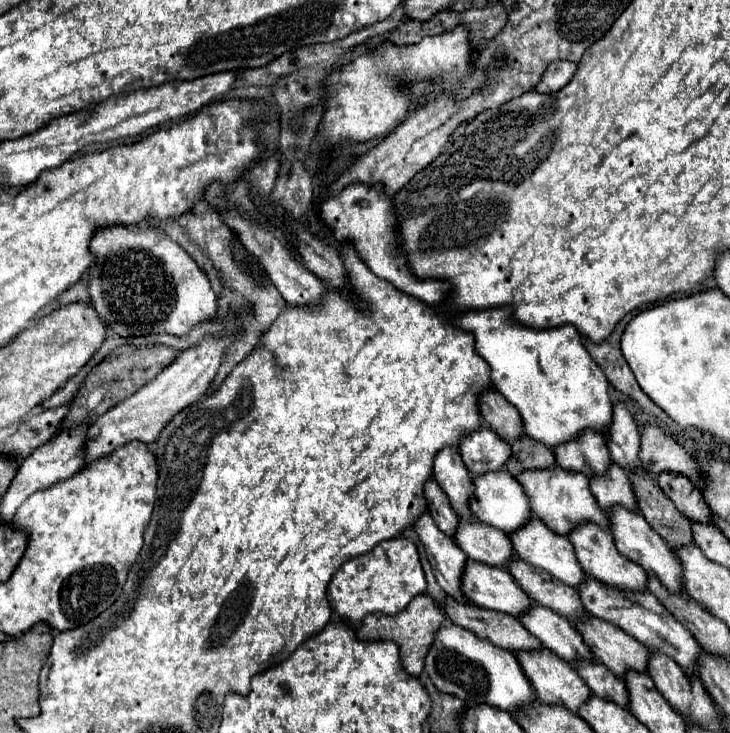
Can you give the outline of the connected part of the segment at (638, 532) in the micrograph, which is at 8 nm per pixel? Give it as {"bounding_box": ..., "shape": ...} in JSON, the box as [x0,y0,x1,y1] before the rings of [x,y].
{"bounding_box":[609,508,683,592],"shape":[[[613,508],[613,512],[609,512],[609,528],[611,528],[611,534],[613,534],[615,546],[623,556],[631,558],[639,566],[643,566],[647,572],[649,570],[655,572],[655,576],[671,592],[683,590],[683,582],[681,582],[683,568],[681,568],[679,560],[673,556],[673,550],[665,544],[665,540],[661,540],[661,536],[657,536],[657,532],[653,532],[653,528],[649,528],[647,520],[639,512],[629,512],[627,508]]]}

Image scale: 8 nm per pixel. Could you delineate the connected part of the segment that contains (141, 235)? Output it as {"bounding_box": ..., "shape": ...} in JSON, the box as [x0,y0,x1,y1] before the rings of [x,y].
{"bounding_box":[87,226,219,338],"shape":[[[153,226],[99,228],[91,240],[91,252],[95,254],[95,262],[89,270],[89,282],[87,282],[89,300],[91,300],[91,306],[97,310],[97,314],[105,320],[105,324],[115,334],[123,338],[149,336],[149,334],[185,336],[197,324],[215,320],[219,304],[209,278],[197,266],[197,262],[159,228],[153,228]]]}

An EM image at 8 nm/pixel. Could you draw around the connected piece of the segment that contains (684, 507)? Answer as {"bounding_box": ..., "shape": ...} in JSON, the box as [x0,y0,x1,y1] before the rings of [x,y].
{"bounding_box":[657,472,711,522],"shape":[[[661,472],[657,476],[663,492],[677,504],[677,508],[693,522],[711,522],[711,512],[703,502],[701,492],[685,480],[685,476],[673,476],[673,472]]]}

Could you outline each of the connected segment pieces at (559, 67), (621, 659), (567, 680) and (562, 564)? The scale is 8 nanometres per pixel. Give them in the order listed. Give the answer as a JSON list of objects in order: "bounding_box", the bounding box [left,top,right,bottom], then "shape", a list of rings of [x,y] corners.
[{"bounding_box":[535,60,577,94],"shape":[[[555,60],[553,64],[549,64],[549,68],[545,68],[545,76],[541,78],[535,90],[543,94],[559,92],[573,78],[575,70],[577,70],[577,64],[569,60]]]},{"bounding_box":[573,614,649,678],"shape":[[[589,614],[589,624],[573,624],[573,628],[585,636],[585,644],[593,648],[593,656],[619,678],[623,678],[627,670],[647,672],[649,650],[615,624]]]},{"bounding_box":[517,648,591,714],"shape":[[[545,648],[545,652],[525,652],[525,656],[521,656],[521,652],[517,652],[517,660],[519,660],[525,676],[529,676],[529,684],[533,684],[537,698],[547,704],[559,704],[559,706],[569,708],[573,714],[577,714],[579,706],[591,694],[587,684],[581,680],[581,676],[577,676],[577,670],[573,668],[573,664],[565,664],[565,660],[561,660],[559,656],[553,656],[553,652],[549,652],[549,648]]]},{"bounding_box":[509,516,585,588],"shape":[[[533,516],[533,520],[529,520],[529,524],[525,528],[517,528],[517,532],[511,532],[509,540],[513,544],[513,552],[519,558],[523,558],[525,562],[549,572],[553,578],[561,580],[563,584],[577,588],[579,582],[583,582],[585,574],[583,574],[583,570],[575,558],[571,542],[565,536],[557,536],[555,532],[549,532],[549,528],[545,528],[545,524],[541,524],[541,520],[537,520],[537,516]]]}]

